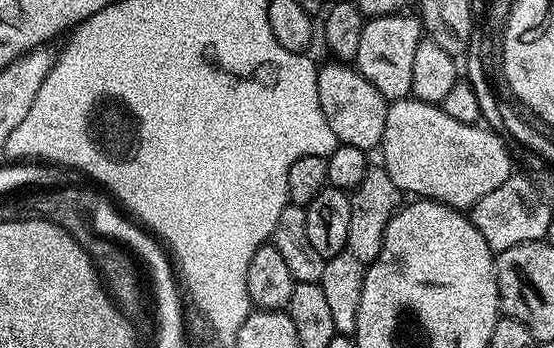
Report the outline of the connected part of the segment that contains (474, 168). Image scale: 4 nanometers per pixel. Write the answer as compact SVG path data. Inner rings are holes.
M407 97L393 101L388 106L380 144L382 167L402 193L412 193L411 196L442 202L464 211L472 208L482 196L500 187L513 174L514 163L509 146L500 138L502 137L497 132L487 126L461 123L458 119L451 118L440 105Z

